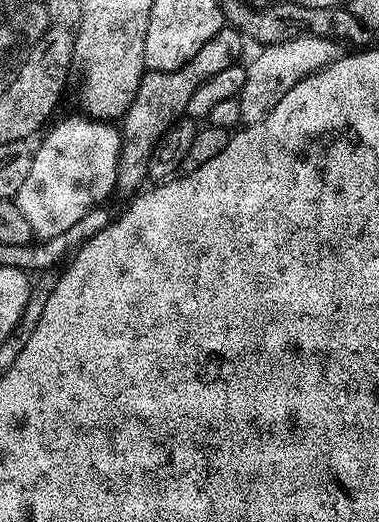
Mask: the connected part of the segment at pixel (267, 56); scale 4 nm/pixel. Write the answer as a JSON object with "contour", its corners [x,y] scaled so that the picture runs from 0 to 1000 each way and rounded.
{"contour":[[[844,69],[773,73],[760,80],[689,90],[678,98],[683,103],[649,126],[644,169],[625,186],[639,234],[649,241],[670,241],[678,234],[694,234],[707,215],[718,215],[718,207],[728,207],[728,199],[739,199],[744,186],[770,169],[781,169],[792,153],[834,140],[836,134],[876,125],[897,107],[892,94],[897,94],[892,80]]]}

